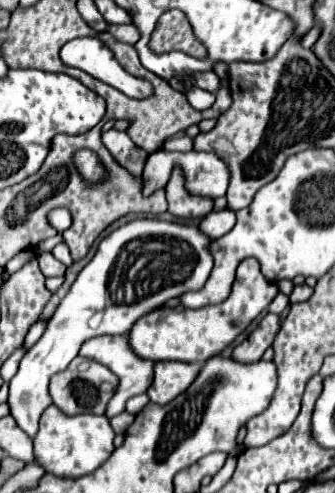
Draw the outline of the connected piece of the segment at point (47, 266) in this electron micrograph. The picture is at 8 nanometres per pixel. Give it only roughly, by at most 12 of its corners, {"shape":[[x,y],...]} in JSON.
{"shape":[[51,252],[37,256],[47,278],[63,276],[67,270]]}

